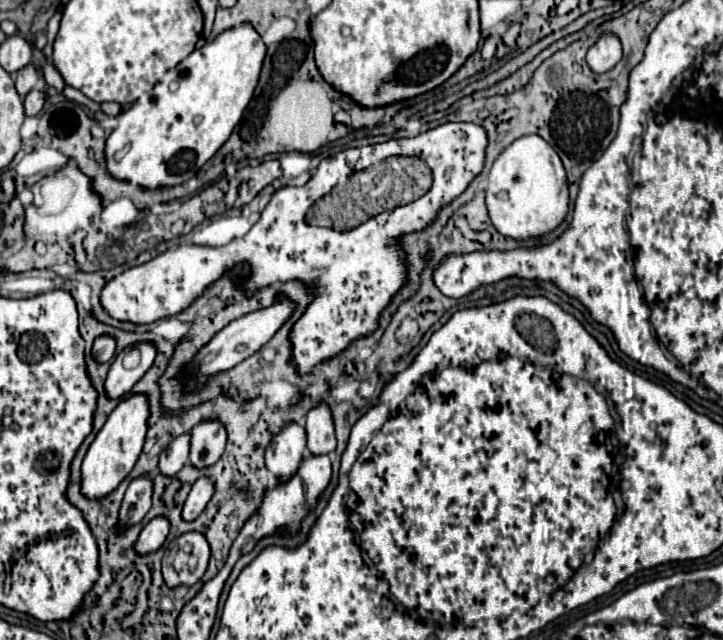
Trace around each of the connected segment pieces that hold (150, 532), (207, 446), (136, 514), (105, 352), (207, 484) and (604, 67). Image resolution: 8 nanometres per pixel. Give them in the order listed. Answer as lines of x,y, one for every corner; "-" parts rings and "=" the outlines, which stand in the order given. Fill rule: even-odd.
160,515
160,517
154,517
140,533
138,541
136,541
136,551
140,555
146,555
146,553
152,553
152,551
158,551
162,547
162,543
166,541
168,537
168,531
170,531
170,521
=
206,419
192,429
190,463
194,467
208,467
216,463
226,445
226,427
216,419
=
146,475
136,477
124,495
122,507
120,507
120,525
134,525
144,519
144,515
150,511
152,505
152,491
154,491
154,481
=
100,335
100,337
94,341
92,353
94,353
94,357
96,357
100,363
110,361
110,359
116,355
116,339
110,337
110,335
=
200,477
194,485
192,485
192,491
184,503
184,509
182,509
182,517
186,521
194,521
202,509
208,505
210,497
214,495
214,481
210,477
=
610,31
602,33
586,53
586,61
594,73
608,71
618,63
618,59
622,59
622,45
620,39

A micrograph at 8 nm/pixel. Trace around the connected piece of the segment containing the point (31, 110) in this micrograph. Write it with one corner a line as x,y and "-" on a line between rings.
32,89
26,97
24,97
24,109
26,109
26,115
38,115
44,107
44,91
38,91
38,89

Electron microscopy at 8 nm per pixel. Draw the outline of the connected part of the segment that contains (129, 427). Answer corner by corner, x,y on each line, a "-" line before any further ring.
146,393
128,395
110,413
108,421
96,435
96,439
90,445
90,449
84,457
84,463
82,463
82,493
86,497
98,499
102,495
108,495
132,471
134,463
138,461
138,455
142,453
144,441
146,441
148,419
150,419
150,399

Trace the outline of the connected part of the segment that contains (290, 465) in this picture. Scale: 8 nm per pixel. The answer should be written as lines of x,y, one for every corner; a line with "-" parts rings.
286,423
266,447
266,467
280,481
294,475
304,457
306,431
300,423

